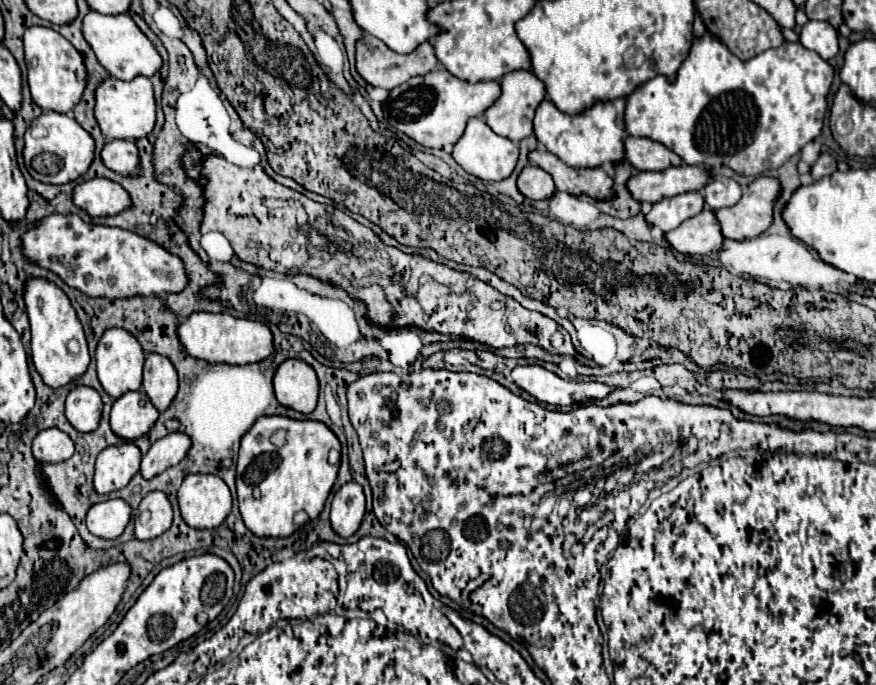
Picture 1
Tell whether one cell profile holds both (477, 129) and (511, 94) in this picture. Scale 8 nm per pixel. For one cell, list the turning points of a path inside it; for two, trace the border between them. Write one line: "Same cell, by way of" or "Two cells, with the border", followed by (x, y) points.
Two cells, with the border (483, 116), (488, 126), (496, 134), (509, 138), (512, 142), (519, 143)

